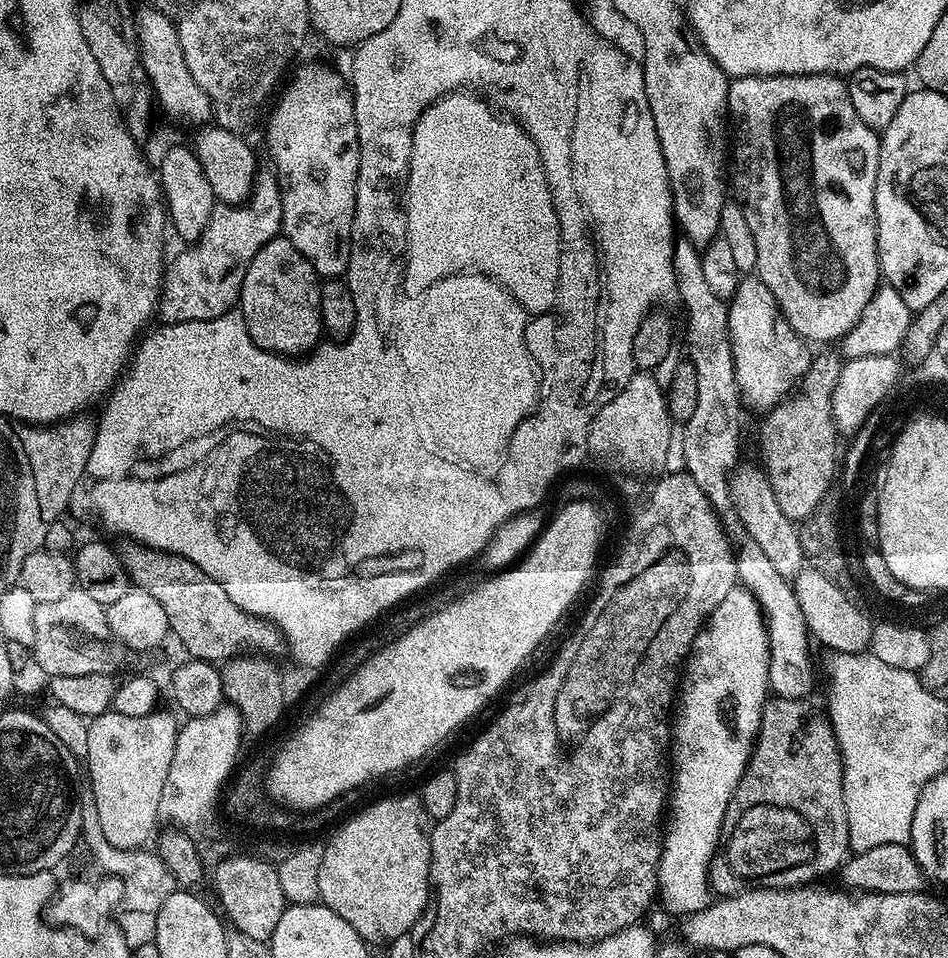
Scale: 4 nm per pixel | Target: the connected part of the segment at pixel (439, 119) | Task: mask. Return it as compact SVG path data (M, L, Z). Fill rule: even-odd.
M468 90L449 92L448 95L434 100L431 106L420 115L415 128L412 129L412 157L406 173L406 187L402 192L402 207L404 209L406 242L411 247L411 260L409 260L407 276L407 284L411 292L419 292L420 288L424 288L424 285L435 279L436 275L440 277L444 274L453 276L456 272L475 270L484 273L491 280L498 281L529 314L548 311L551 313L557 307L561 269L560 223L558 222L556 207L552 201L552 191L546 182L546 170L542 166L542 158L538 154L534 142L526 134L524 127L515 119L497 111L487 99L481 98Z

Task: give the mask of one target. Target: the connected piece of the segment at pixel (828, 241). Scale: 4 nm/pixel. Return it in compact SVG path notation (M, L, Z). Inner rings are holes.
M821 74L819 76L738 76L728 86L728 110L730 113L730 188L735 199L744 208L746 222L750 222L750 234L754 234L754 246L758 246L758 262L755 275L770 288L777 300L777 306L790 326L805 341L834 340L841 337L858 324L862 312L871 296L882 284L880 255L876 241L876 207L874 190L878 178L880 161L880 136L877 129L866 126L854 111L850 102L848 85L839 76Z

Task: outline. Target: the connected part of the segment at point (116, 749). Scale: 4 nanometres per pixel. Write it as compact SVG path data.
M109 710L101 716L91 717L89 724L92 725L89 726L88 737L84 740L84 748L88 751L86 763L93 782L99 821L106 842L116 846L118 850L144 848L156 828L156 820L161 819L162 785L166 783L166 770L170 770L170 762L174 758L178 720L163 710L142 714L138 718L130 718L126 714Z

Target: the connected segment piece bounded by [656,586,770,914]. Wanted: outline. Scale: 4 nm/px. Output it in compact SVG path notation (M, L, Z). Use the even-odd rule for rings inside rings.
M732 588L730 594L726 594L726 598L722 598L719 606L710 613L704 627L694 638L692 651L688 653L686 667L682 672L678 703L674 708L674 723L670 728L670 764L674 769L670 776L672 829L669 832L667 829L662 836L656 883L659 903L664 903L672 912L701 912L710 903L710 862L717 859L716 847L722 844L720 828L725 827L726 806L742 778L760 732L764 702L770 696L769 670L768 626L760 603L749 588Z

